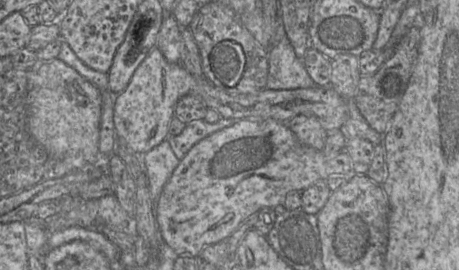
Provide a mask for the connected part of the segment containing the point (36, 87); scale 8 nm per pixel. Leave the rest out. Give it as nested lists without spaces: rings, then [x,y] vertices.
[[[59,58],[40,62],[27,70],[27,129],[32,138],[51,156],[72,169],[93,166],[98,160],[101,104],[101,91]]]

